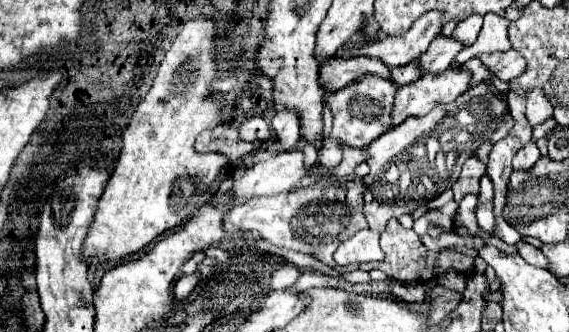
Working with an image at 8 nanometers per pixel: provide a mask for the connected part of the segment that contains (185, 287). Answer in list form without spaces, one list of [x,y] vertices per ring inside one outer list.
[[[191,273],[191,275],[181,275],[179,279],[177,279],[177,283],[175,283],[175,289],[173,289],[173,293],[175,293],[175,297],[177,299],[185,299],[185,297],[189,297],[189,293],[193,291],[193,287],[197,285],[197,281],[203,279],[200,273]]]

